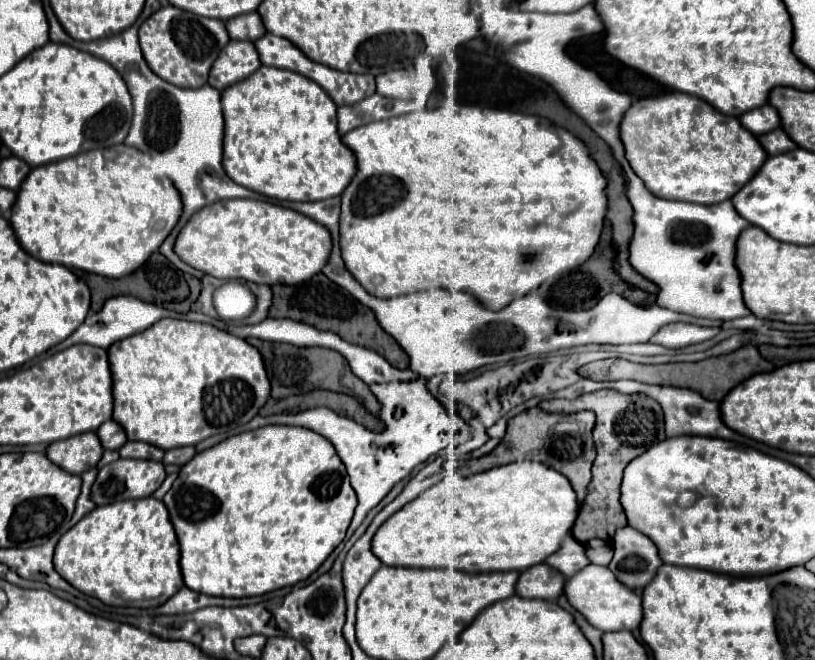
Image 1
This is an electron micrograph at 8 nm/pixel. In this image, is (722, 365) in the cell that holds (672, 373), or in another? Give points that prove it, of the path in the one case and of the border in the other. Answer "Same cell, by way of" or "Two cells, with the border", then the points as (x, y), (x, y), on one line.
Same cell, by way of (697, 374)

